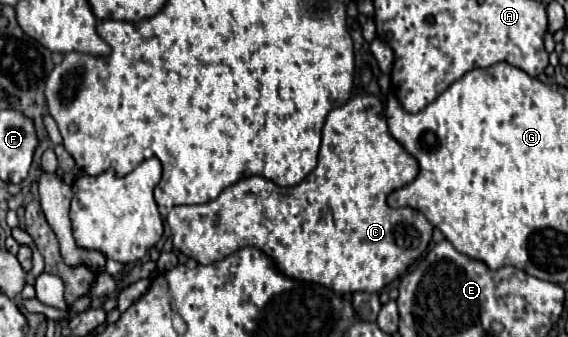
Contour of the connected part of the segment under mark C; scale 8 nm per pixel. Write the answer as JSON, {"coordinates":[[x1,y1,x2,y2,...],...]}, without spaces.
{"coordinates":[[354,96,350,98,344,106,334,108,328,118,326,124,322,128,322,144,320,144,320,152,318,152,318,166,314,172,310,172,298,186,292,188,282,188,276,186,272,180,264,178,264,176,250,176,250,178,242,178,236,184,228,186,216,200,200,204,200,206,174,206,170,208,166,222,172,230,172,244,176,250,180,250,184,256,196,260,198,264,212,264,218,262,220,258,226,258,228,254,244,248,244,246,256,246,258,250,264,250,264,254,268,254,272,258,272,262,276,262,276,268,280,270,280,274,294,278,294,280,306,280,306,282,316,282,322,286,332,288,338,294,354,294,354,292,378,292,384,286,388,286,394,278,398,278,402,272,406,272,406,268,428,248,428,242,432,238,432,224,426,220,426,216,404,216,404,212,396,212,386,204,386,198,392,190,402,188,404,184,412,182,418,176,418,162,390,136,388,126,386,126,386,118,384,118,384,106,380,102,380,98,376,96]]}

